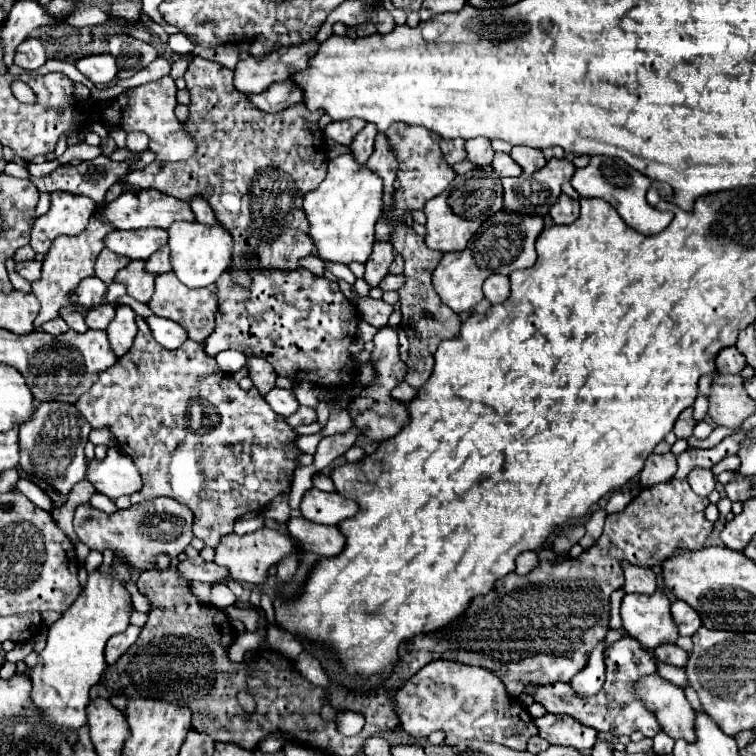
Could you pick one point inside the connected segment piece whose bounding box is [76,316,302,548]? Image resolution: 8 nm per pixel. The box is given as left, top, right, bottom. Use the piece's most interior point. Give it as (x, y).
(195, 435)

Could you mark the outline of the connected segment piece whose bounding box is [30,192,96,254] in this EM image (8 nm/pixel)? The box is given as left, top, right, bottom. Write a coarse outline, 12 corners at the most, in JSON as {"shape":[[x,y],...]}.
{"shape":[[54,192],[30,246],[46,254],[54,238],[82,232],[96,208],[86,196]]}

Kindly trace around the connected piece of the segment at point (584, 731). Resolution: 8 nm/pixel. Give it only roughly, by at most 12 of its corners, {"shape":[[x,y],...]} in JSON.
{"shape":[[570,716],[536,718],[538,736],[554,746],[588,750],[594,728]]}

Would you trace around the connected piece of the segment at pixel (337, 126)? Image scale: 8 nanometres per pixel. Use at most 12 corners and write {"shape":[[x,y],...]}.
{"shape":[[358,118],[330,122],[326,134],[348,146],[364,126]]}

